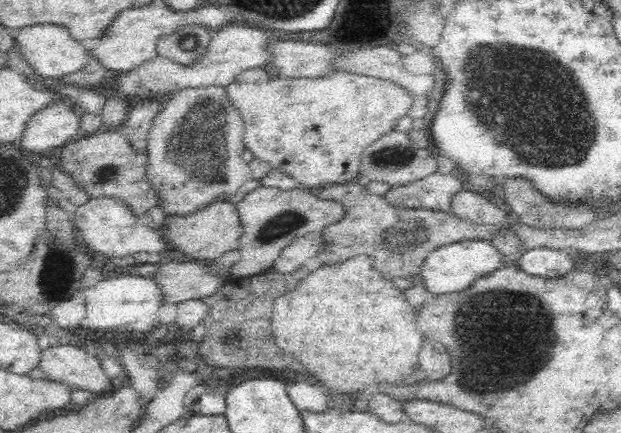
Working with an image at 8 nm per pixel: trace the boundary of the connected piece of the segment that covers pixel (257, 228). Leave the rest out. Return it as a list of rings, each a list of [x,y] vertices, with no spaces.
[[[260,185],[247,193],[235,206],[238,209],[243,233],[237,248],[241,258],[230,268],[230,277],[234,279],[247,279],[270,270],[271,264],[280,256],[282,249],[295,238],[320,234],[327,226],[337,223],[346,215],[346,209],[340,203],[322,200],[301,186],[282,190]]]

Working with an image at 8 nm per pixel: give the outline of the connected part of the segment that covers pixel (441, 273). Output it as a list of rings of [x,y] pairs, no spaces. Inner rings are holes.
[[[466,240],[439,246],[427,254],[419,276],[424,278],[423,283],[428,295],[448,294],[462,292],[470,287],[478,278],[486,276],[503,266],[508,258],[498,252],[496,246],[488,240]]]

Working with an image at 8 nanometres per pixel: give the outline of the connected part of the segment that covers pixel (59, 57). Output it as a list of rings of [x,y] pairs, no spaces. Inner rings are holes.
[[[44,24],[27,26],[14,34],[15,44],[23,59],[33,68],[38,76],[61,79],[63,76],[81,71],[90,60],[91,50],[87,50],[80,41],[72,38],[67,28],[62,25]]]

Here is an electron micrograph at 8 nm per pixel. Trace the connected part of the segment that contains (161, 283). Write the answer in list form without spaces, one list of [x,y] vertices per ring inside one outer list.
[[[204,261],[160,264],[156,272],[149,272],[152,281],[163,294],[164,304],[178,304],[186,300],[204,299],[226,284],[228,278],[212,275]]]

